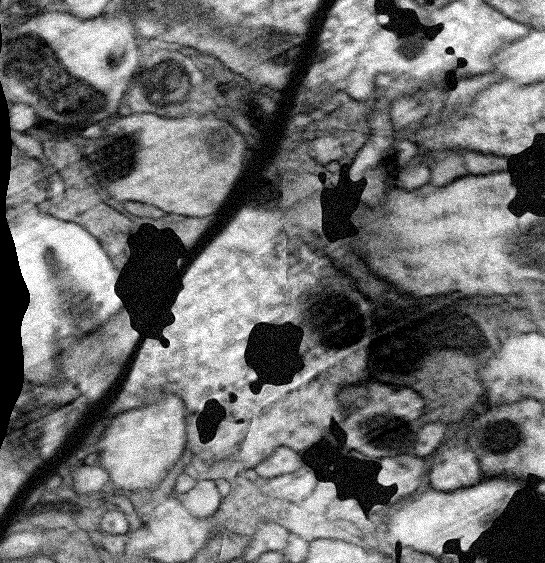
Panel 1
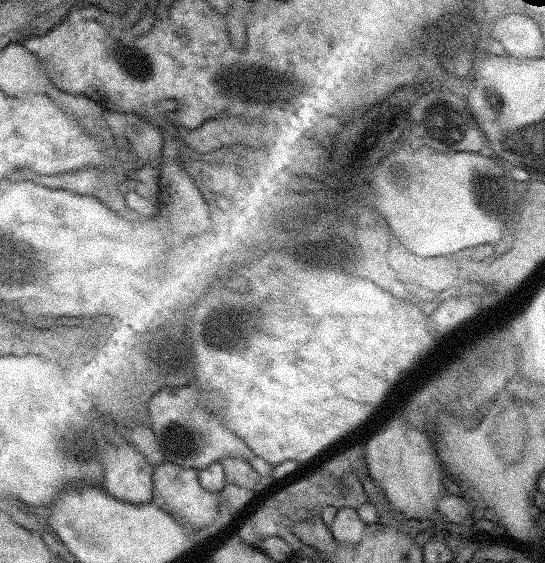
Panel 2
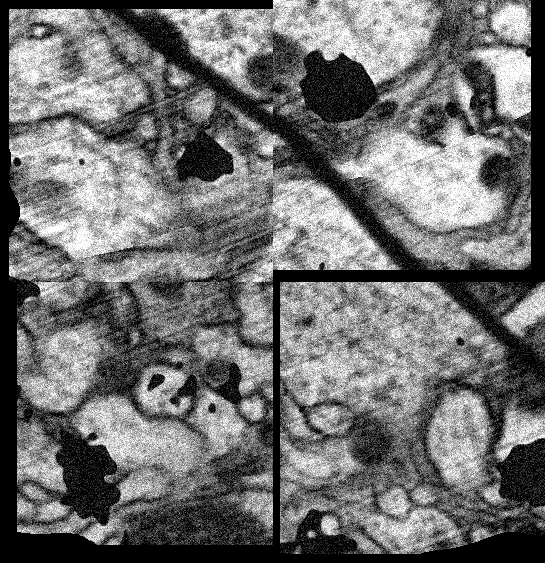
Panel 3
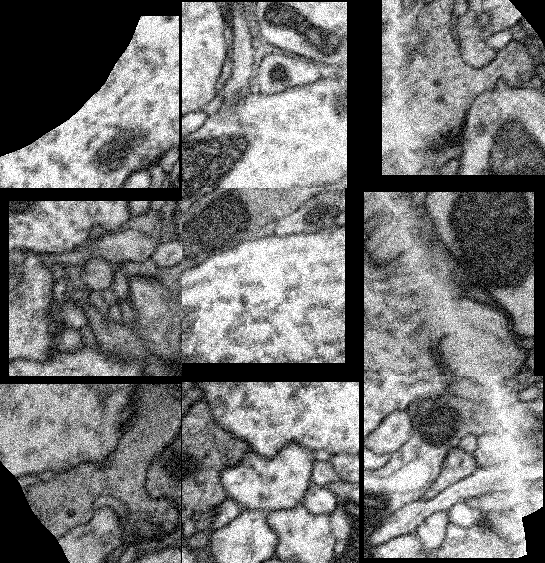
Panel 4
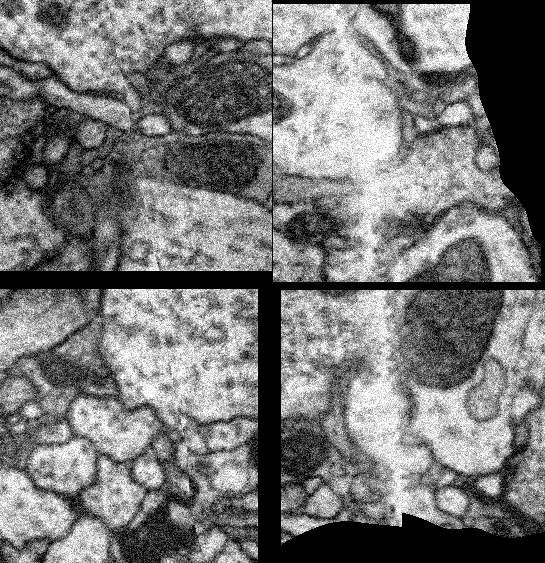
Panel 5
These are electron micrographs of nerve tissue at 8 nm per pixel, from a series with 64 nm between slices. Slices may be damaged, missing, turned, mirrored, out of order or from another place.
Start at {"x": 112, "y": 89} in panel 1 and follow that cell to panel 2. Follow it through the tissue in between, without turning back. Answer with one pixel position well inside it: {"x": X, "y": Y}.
{"x": 536, "y": 112}

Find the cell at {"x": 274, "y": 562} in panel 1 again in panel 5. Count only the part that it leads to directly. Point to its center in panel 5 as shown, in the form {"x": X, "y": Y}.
{"x": 253, "y": 549}

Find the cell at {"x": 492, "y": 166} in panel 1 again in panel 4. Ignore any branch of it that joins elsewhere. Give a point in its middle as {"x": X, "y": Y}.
{"x": 76, "y": 318}

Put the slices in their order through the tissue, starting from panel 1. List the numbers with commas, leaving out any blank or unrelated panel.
1, 2, 3, 4, 5

